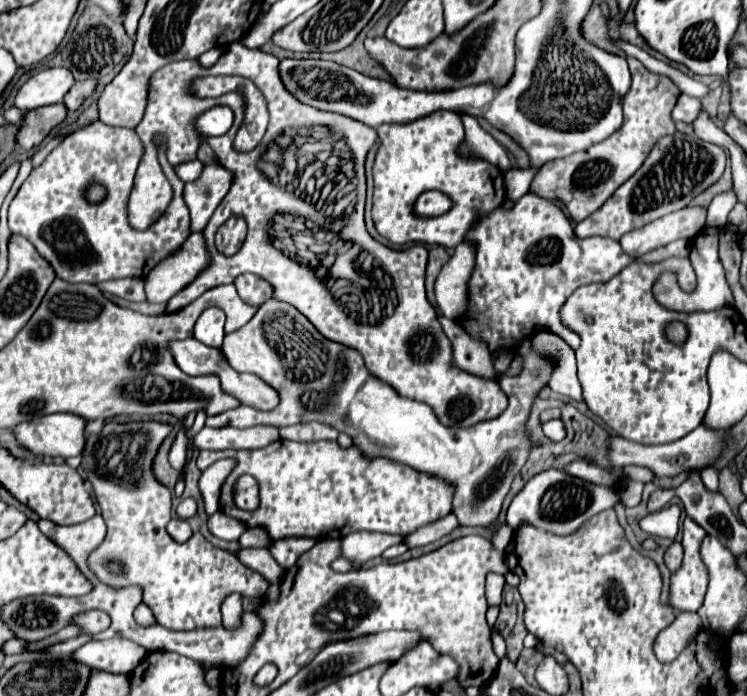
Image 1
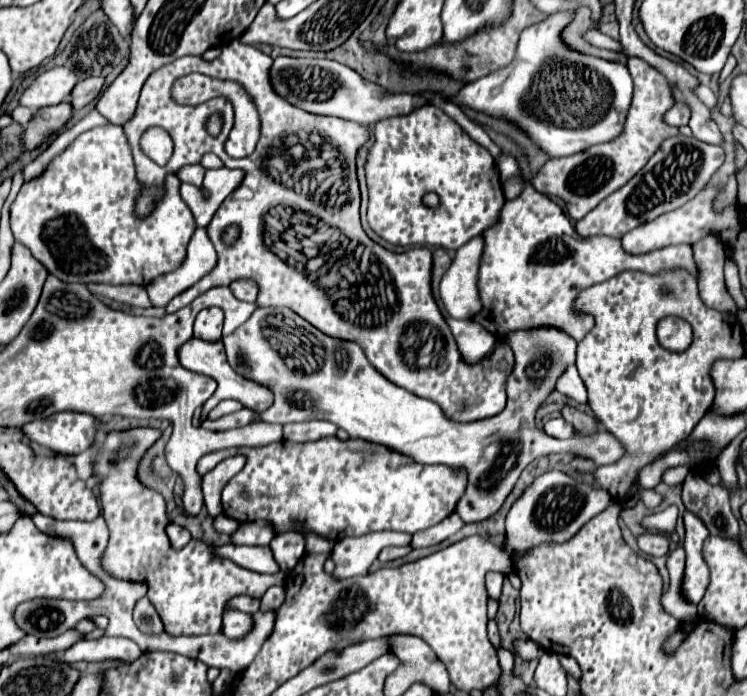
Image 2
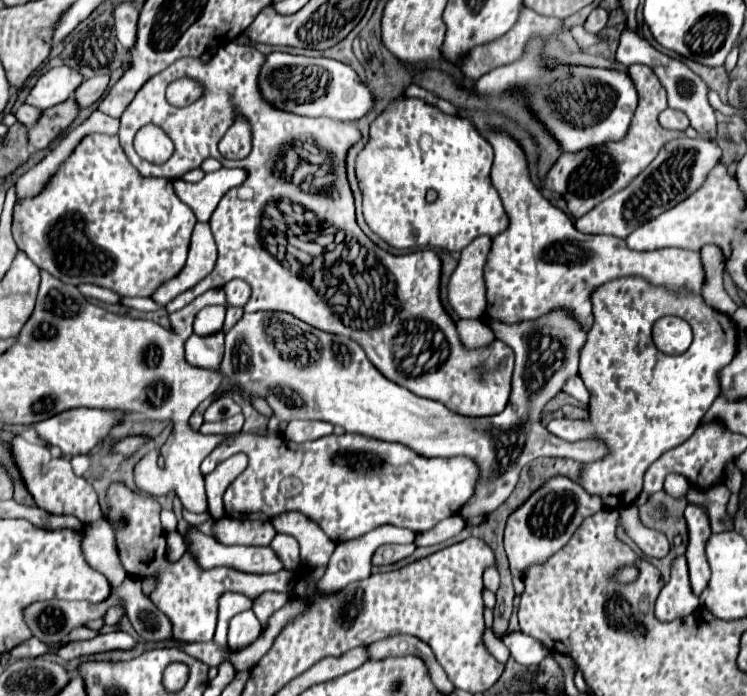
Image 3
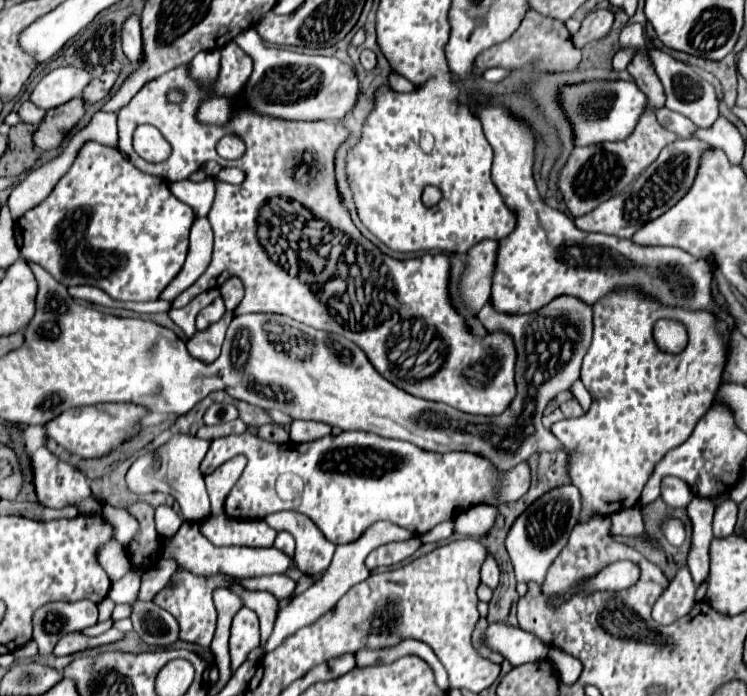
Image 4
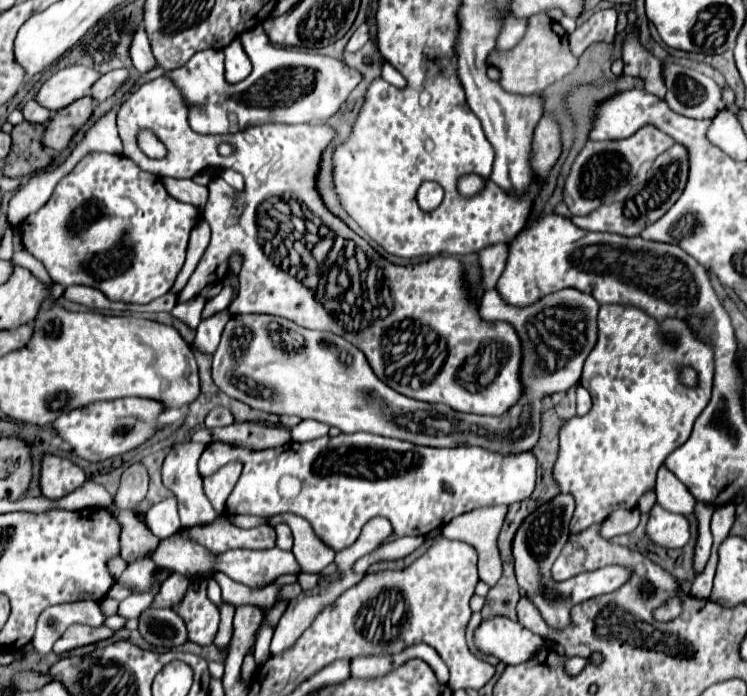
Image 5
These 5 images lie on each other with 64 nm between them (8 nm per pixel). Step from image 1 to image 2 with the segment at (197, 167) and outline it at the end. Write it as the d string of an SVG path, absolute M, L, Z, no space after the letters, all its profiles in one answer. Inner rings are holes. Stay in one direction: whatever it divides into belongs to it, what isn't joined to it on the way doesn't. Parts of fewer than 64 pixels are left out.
M192 164L192 166L184 166L176 172L176 176L182 182L190 182L190 184L200 184L200 180L204 178L204 166L202 164Z

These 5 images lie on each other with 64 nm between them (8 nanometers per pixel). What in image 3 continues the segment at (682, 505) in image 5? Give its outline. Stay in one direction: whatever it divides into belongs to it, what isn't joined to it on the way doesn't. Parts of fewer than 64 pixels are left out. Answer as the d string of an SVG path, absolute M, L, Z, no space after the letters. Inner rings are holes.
M668 474L663 487L670 496L678 498L684 496L684 492L688 492L688 480L682 474Z

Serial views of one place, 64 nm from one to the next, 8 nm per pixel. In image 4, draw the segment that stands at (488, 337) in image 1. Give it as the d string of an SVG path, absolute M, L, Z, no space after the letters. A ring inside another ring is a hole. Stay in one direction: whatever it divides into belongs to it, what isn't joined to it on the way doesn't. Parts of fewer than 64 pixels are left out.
M482 106L480 122L486 140L494 148L492 182L498 188L504 204L512 212L518 212L516 228L498 242L490 294L490 302L496 312L532 314L564 294L576 296L584 304L594 304L598 298L618 286L640 286L646 294L656 296L662 304L706 310L714 308L710 294L712 278L704 260L694 258L680 248L634 246L624 238L578 230L570 216L550 208L536 190L532 178L532 130L522 120L510 116L498 106Z

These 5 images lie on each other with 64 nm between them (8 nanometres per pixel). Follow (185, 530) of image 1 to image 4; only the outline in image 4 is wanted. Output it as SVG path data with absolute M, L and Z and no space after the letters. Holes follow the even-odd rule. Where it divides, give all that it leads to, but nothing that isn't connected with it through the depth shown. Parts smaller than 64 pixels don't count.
M162 558L156 568L150 568L142 574L142 588L140 588L140 600L152 600L170 580L170 576L176 572L178 564L172 558Z

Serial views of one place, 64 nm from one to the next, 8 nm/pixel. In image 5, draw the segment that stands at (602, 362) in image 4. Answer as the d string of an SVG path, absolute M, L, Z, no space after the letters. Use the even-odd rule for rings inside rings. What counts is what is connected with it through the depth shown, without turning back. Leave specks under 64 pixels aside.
M602 304L598 312L598 342L584 362L580 384L592 394L592 408L586 416L570 418L560 428L560 454L554 466L554 478L560 492L572 492L576 512L570 532L580 532L608 516L614 506L634 508L638 498L656 484L656 472L670 452L674 452L692 432L694 420L710 402L714 380L714 350L698 340L682 318L666 318L658 324L642 308L630 304ZM662 332L676 332L676 346L664 342ZM690 366L698 374L694 388L688 388L676 378L676 368Z

